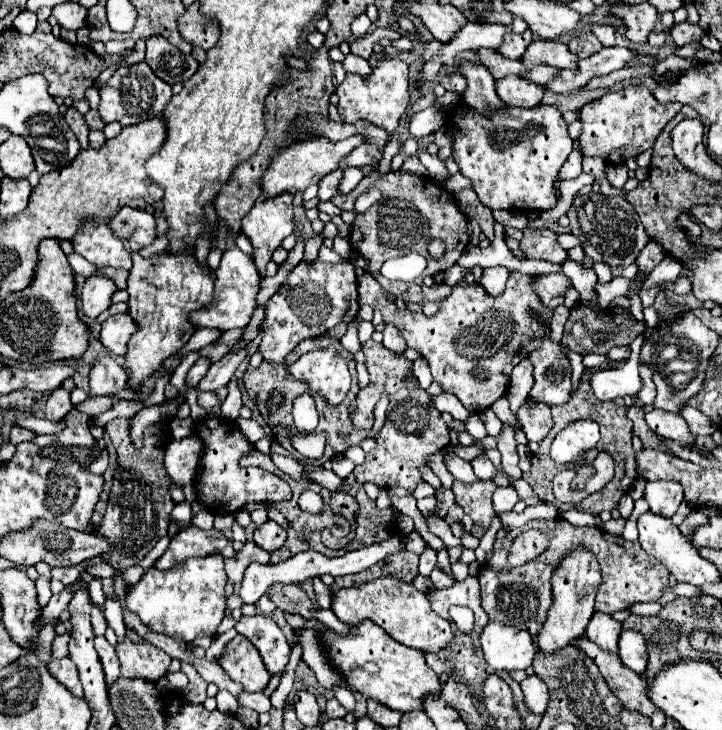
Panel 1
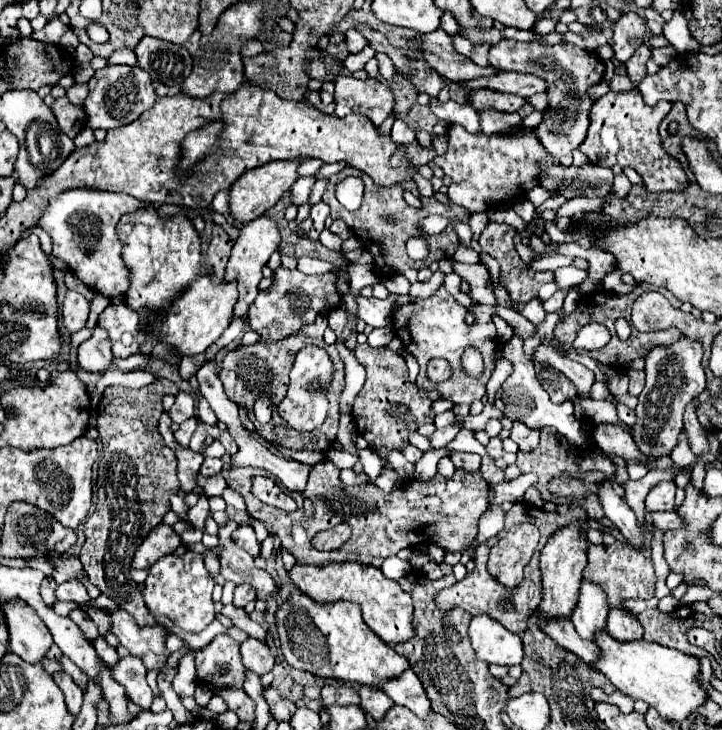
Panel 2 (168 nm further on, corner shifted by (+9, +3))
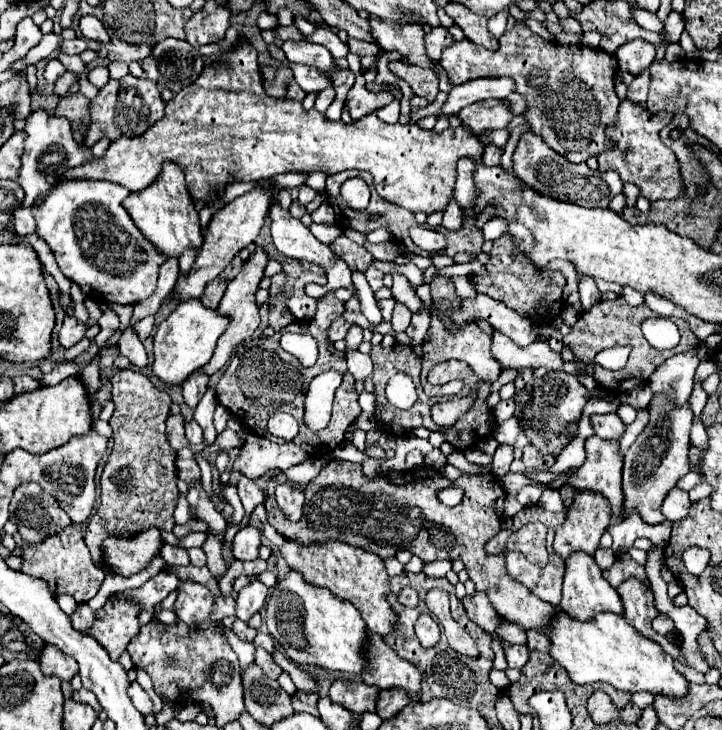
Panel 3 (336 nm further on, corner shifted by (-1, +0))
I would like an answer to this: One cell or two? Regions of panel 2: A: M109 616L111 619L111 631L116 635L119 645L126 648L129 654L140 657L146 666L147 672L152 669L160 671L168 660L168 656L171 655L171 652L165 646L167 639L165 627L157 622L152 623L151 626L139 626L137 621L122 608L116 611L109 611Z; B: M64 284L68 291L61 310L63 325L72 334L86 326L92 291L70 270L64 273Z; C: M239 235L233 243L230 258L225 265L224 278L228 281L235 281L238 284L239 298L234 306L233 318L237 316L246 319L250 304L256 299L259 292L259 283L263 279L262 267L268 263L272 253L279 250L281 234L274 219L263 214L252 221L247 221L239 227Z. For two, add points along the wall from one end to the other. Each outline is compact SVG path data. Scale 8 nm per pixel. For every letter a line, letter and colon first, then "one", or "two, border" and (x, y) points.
A: one
B: two, border (68, 291), (70, 289), (77, 290), (90, 301)
C: one

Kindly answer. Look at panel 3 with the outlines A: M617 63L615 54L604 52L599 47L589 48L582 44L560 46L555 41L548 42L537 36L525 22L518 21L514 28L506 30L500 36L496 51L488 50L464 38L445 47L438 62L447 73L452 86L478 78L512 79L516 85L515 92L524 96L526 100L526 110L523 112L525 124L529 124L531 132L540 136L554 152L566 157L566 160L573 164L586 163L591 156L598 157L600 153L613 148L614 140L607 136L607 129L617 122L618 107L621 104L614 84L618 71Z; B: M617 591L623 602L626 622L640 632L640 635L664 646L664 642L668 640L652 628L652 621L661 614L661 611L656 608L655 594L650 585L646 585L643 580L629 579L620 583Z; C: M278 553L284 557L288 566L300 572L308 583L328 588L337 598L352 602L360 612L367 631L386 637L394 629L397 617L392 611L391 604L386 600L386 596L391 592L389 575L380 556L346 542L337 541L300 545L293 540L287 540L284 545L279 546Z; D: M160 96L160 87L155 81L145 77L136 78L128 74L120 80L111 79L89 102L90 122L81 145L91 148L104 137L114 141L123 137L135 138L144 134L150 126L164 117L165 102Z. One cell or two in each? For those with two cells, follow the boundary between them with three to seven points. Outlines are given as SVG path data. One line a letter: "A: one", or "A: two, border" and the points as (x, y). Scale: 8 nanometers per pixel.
A: one
B: one
C: one
D: one

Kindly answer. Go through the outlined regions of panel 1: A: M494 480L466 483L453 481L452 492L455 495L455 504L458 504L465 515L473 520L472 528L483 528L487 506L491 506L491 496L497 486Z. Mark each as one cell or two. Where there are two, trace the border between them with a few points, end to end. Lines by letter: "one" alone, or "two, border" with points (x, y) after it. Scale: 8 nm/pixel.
A: one

